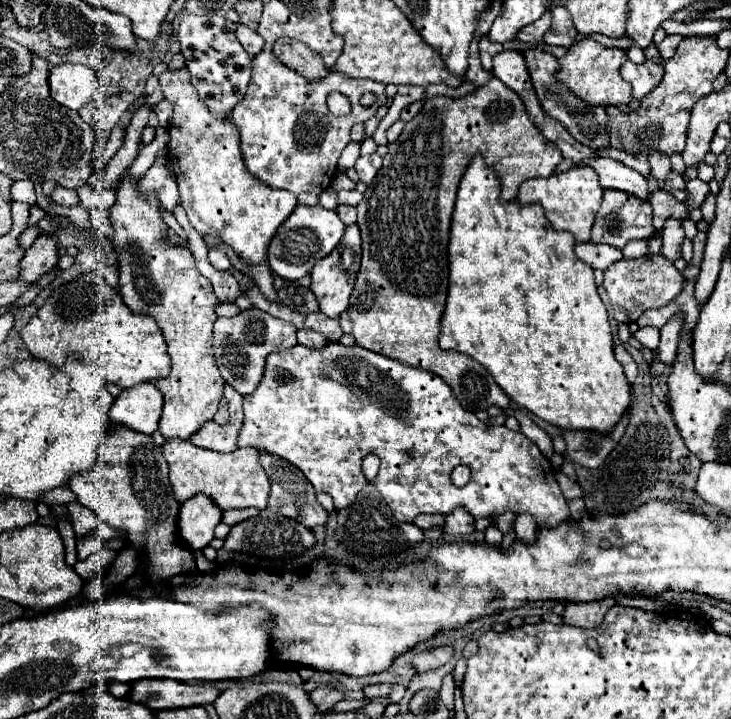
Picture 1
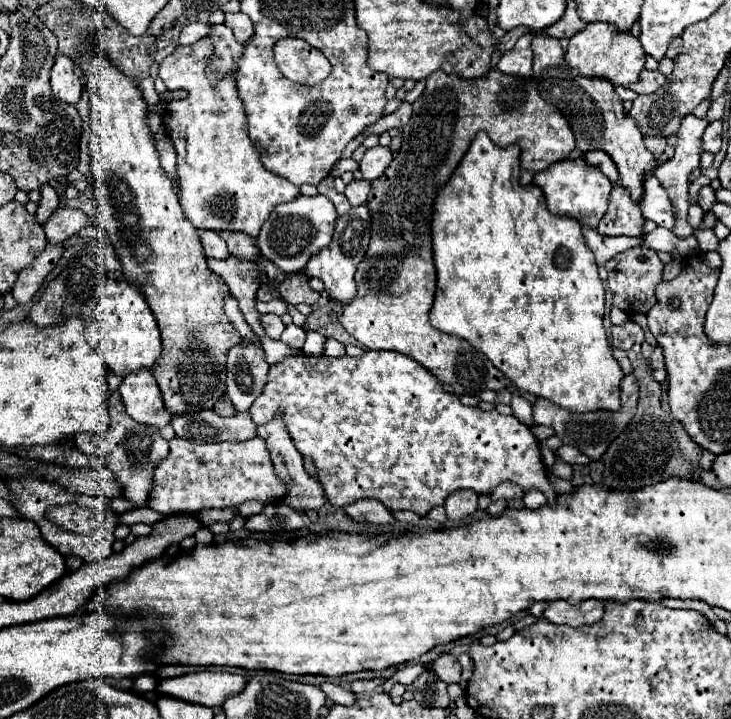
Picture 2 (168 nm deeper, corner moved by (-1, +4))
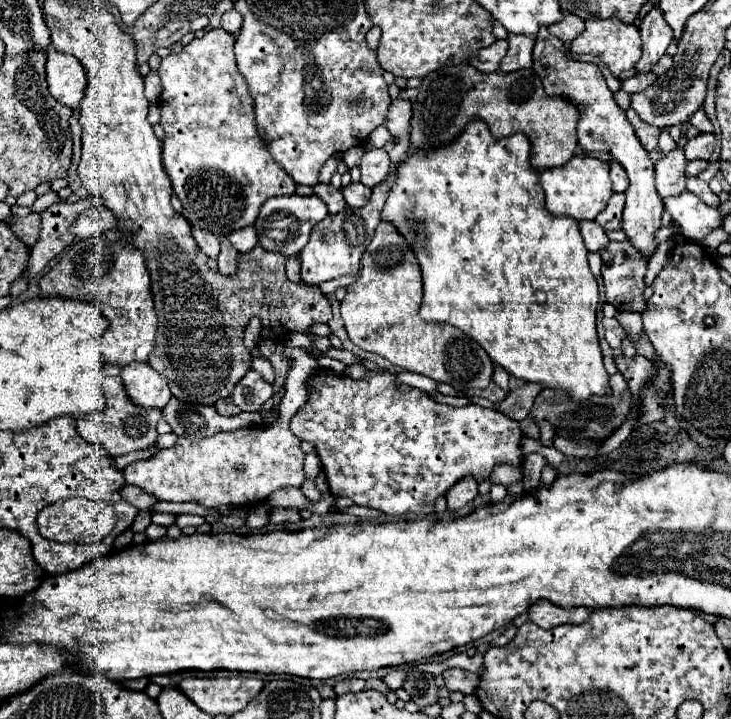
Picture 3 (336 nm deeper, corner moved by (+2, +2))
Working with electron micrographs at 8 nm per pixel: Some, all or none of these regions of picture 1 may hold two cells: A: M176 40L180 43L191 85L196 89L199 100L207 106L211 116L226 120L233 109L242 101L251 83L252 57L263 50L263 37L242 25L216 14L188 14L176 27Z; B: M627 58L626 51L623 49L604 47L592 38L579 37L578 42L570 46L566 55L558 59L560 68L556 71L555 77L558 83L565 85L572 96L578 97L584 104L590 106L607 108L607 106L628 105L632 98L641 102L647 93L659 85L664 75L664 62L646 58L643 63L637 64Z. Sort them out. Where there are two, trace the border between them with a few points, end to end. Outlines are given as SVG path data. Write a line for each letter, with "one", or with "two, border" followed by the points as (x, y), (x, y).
A: two, border (238, 24), (235, 30), (238, 42), (251, 58)
B: two, border (627, 60), (619, 67), (619, 73), (621, 78), (631, 88), (632, 97)

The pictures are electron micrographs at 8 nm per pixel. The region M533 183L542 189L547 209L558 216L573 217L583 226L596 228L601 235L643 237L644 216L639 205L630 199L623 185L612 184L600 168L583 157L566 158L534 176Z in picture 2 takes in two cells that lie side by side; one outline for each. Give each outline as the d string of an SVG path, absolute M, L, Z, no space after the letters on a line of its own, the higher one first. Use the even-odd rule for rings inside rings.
M583 157L566 158L550 165L534 176L533 183L542 189L547 209L558 216L573 217L583 226L596 228L600 219L608 212L613 184L600 168L589 164Z
M613 184L608 212L598 222L601 235L643 237L644 216L623 185Z

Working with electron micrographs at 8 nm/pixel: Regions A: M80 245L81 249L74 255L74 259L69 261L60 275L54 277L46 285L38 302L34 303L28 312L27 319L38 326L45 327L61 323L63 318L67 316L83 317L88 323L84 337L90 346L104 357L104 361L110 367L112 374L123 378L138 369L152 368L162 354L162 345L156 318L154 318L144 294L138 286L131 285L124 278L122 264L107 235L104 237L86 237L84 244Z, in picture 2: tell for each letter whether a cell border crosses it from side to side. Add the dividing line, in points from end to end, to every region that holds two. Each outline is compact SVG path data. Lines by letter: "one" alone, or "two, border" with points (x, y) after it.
A: one

